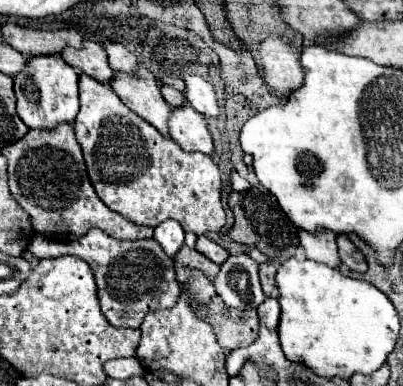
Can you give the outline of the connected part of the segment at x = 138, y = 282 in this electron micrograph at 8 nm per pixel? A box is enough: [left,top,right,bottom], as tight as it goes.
[29,228,181,328]

